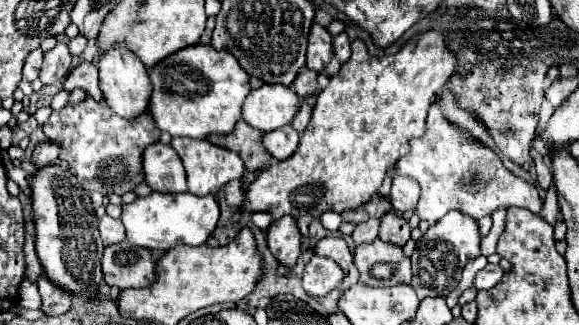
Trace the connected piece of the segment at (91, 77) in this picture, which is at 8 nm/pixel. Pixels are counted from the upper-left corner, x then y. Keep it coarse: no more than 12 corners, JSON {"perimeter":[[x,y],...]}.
{"perimeter":[[80,62],[64,80],[64,90],[82,88],[94,100],[104,94],[98,68]]}

